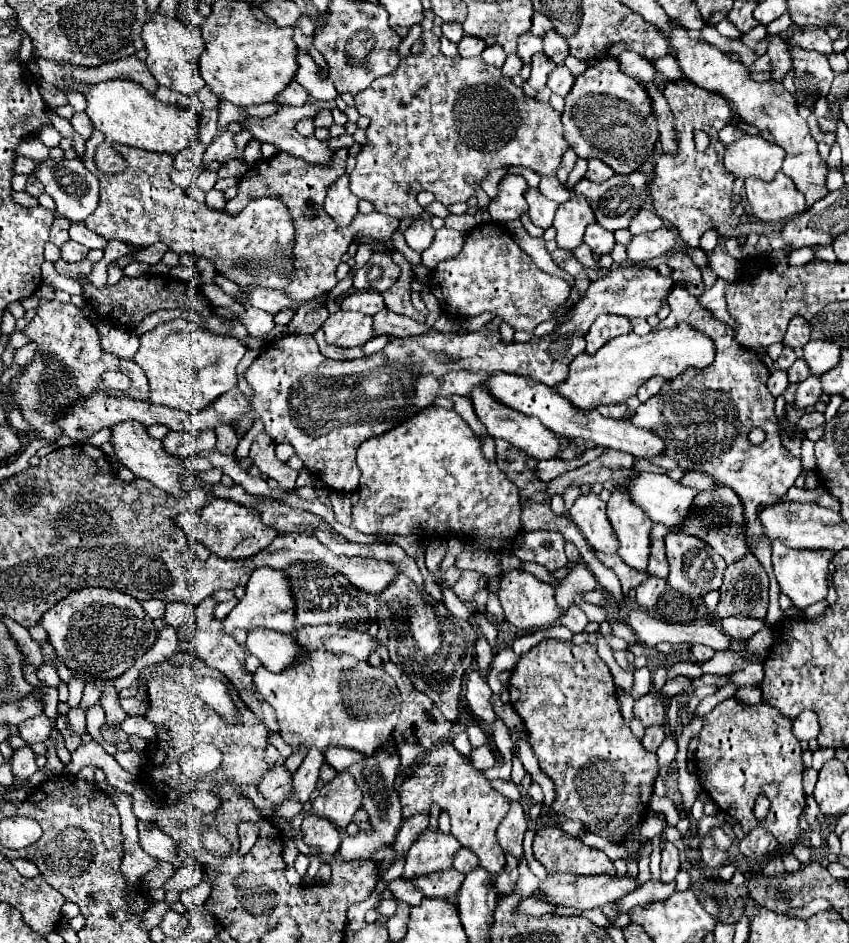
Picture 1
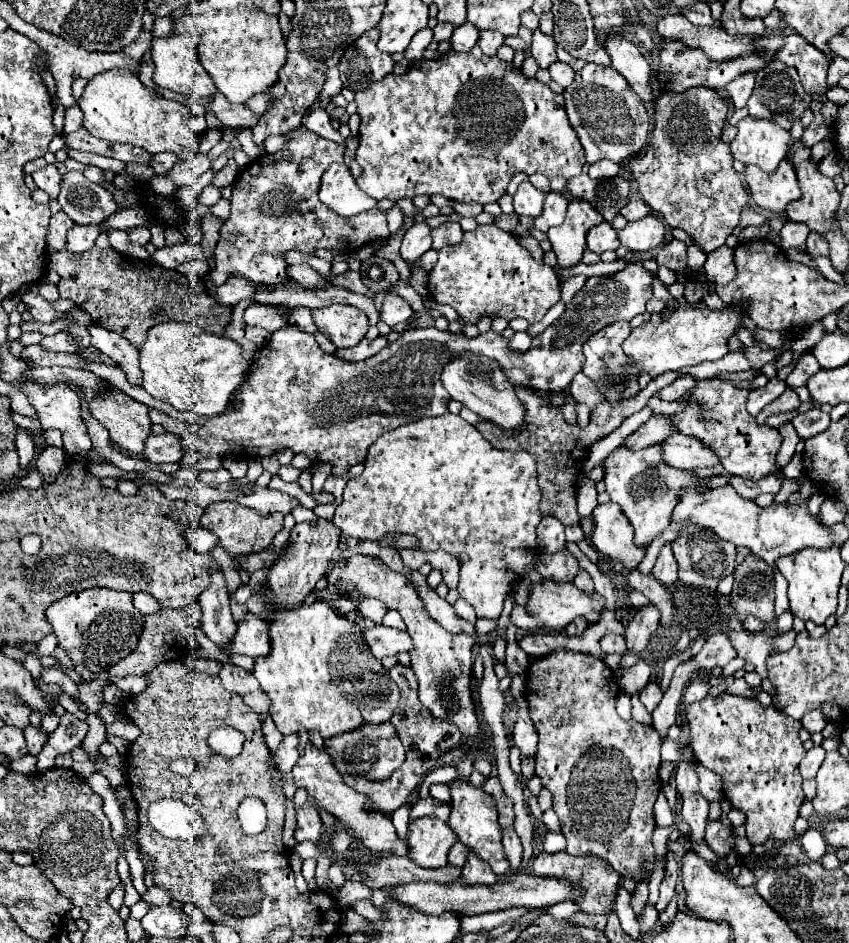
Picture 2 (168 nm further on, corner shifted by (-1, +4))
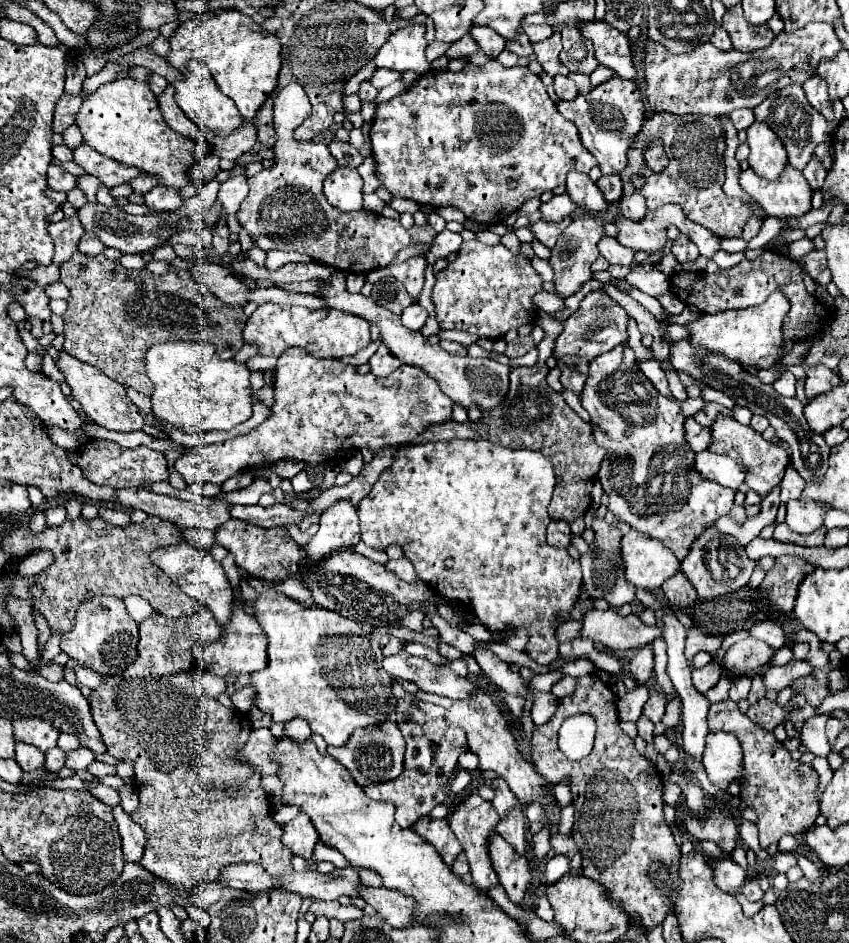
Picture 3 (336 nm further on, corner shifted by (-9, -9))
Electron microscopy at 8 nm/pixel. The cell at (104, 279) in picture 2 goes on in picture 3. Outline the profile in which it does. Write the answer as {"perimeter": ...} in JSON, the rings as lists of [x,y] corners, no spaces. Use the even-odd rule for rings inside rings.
{"perimeter":[[[76,252],[64,266],[60,266],[60,282],[68,286],[68,310],[62,314],[64,320],[64,352],[70,356],[92,364],[104,370],[106,376],[112,380],[134,386],[138,392],[150,396],[154,386],[146,376],[146,352],[156,342],[170,342],[170,340],[200,340],[212,342],[220,358],[230,360],[244,344],[244,324],[246,314],[240,306],[224,306],[208,288],[194,282],[190,270],[170,268],[166,274],[156,276],[150,270],[128,270],[120,266],[120,262],[108,260],[104,254],[96,258],[88,258]]]}

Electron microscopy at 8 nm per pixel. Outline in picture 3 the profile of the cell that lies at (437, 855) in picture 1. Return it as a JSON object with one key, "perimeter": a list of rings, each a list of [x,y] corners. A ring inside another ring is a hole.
{"perimeter":[[[424,816],[412,826],[412,830],[420,834],[426,842],[430,842],[448,866],[452,866],[456,856],[462,852],[462,846],[446,820],[430,820],[428,816]]]}

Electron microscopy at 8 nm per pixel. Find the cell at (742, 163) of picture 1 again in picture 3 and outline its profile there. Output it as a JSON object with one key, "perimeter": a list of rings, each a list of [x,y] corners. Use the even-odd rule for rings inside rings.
{"perimeter":[[[754,122],[746,132],[750,146],[750,168],[766,180],[778,180],[788,166],[788,154],[784,150],[784,144],[764,122]]]}

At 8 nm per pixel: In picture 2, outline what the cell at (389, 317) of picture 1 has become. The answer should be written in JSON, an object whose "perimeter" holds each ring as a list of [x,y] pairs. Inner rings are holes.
{"perimeter":[[[284,285],[280,289],[256,289],[256,297],[252,297],[260,305],[290,305],[290,307],[326,307],[332,303],[344,303],[354,305],[362,309],[370,325],[378,323],[378,313],[374,307],[374,301],[362,293],[352,293],[348,289],[342,289],[338,285],[318,285],[318,287],[304,287],[304,285]]]}

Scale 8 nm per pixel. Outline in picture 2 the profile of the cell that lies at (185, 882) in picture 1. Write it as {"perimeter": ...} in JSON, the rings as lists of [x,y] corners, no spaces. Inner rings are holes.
{"perimeter":[[[158,885],[152,887],[152,889],[148,889],[140,897],[142,897],[142,901],[150,903],[152,907],[162,907],[162,905],[168,905],[170,903],[170,895],[162,887],[158,887]]]}

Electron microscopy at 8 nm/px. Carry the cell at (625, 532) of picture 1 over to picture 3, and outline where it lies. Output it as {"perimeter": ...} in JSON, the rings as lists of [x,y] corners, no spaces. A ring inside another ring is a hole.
{"perimeter":[[[620,344],[608,354],[600,354],[600,358],[594,358],[594,362],[590,362],[590,374],[586,378],[586,386],[582,390],[580,400],[590,414],[596,442],[606,450],[598,478],[602,482],[604,492],[610,496],[608,510],[614,512],[614,516],[618,516],[626,524],[630,524],[634,530],[660,540],[682,560],[694,536],[704,526],[728,514],[734,504],[736,492],[720,486],[718,482],[708,482],[700,478],[696,470],[692,470],[694,452],[688,450],[684,442],[684,416],[680,414],[680,402],[664,398],[654,388],[654,384],[644,376],[644,372],[640,372],[634,358],[634,350],[628,344]]]}

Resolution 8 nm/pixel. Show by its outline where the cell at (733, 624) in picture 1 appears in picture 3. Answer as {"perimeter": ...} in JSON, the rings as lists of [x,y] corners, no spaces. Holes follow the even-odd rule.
{"perimeter":[[[758,622],[756,626],[752,626],[748,630],[748,636],[768,642],[774,650],[778,650],[778,648],[782,648],[786,644],[784,630],[778,624],[774,624],[774,622]]]}

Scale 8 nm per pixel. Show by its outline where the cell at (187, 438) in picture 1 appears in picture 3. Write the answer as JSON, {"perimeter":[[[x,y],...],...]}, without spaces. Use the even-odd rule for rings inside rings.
{"perimeter":[[[90,440],[84,450],[78,450],[78,466],[82,468],[84,476],[94,484],[108,484],[112,488],[128,488],[128,486],[142,486],[144,482],[158,482],[170,476],[168,462],[162,452],[150,450],[146,446],[138,448],[122,448],[116,442],[102,442]]]}

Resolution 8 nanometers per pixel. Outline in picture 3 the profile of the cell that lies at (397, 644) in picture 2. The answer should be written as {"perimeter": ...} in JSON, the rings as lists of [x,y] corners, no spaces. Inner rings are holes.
{"perimeter":[[[404,650],[394,656],[386,656],[382,660],[382,666],[392,678],[410,680],[424,692],[442,694],[448,698],[466,698],[474,690],[474,684],[470,684],[470,680],[456,676],[450,668],[410,656]]]}

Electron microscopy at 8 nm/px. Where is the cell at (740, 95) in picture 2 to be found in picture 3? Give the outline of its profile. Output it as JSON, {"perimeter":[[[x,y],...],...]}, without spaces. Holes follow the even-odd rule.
{"perimeter":[[[740,108],[730,114],[730,120],[736,130],[746,130],[754,122],[754,112],[750,108]]]}

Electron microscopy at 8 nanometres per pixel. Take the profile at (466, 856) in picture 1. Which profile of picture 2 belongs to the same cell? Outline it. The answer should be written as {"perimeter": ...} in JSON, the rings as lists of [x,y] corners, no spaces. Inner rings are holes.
{"perimeter":[[[456,841],[448,853],[448,863],[452,863],[454,867],[462,867],[464,861],[466,861],[466,855],[470,853],[470,849],[462,843],[462,841]]]}

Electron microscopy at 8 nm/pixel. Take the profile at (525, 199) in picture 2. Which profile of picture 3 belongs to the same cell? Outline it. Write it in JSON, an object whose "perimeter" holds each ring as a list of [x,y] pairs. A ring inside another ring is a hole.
{"perimeter":[[[562,194],[562,196],[552,196],[552,200],[540,204],[538,210],[542,212],[542,220],[546,220],[546,222],[560,222],[564,216],[574,214],[576,208],[572,206],[568,194]]]}

